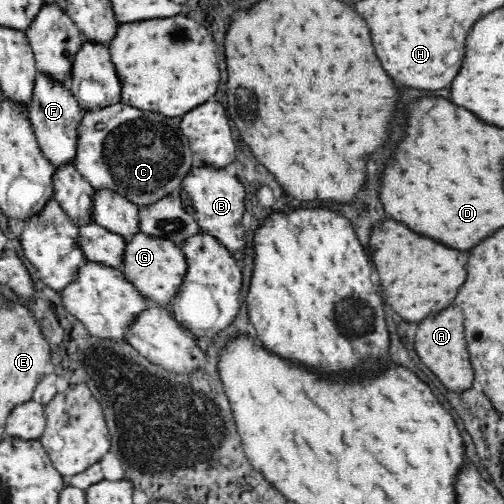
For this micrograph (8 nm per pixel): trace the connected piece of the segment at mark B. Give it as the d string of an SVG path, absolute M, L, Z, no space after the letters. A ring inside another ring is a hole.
M193 165L180 182L176 195L188 214L193 215L201 230L218 237L222 244L232 252L244 246L244 227L242 216L245 209L244 185L240 179L230 176L224 167Z

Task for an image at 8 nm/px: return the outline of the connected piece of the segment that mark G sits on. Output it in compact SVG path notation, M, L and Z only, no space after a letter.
M140 231L127 240L122 250L122 266L126 280L136 287L140 295L149 303L164 306L174 298L187 270L186 259L179 245Z

